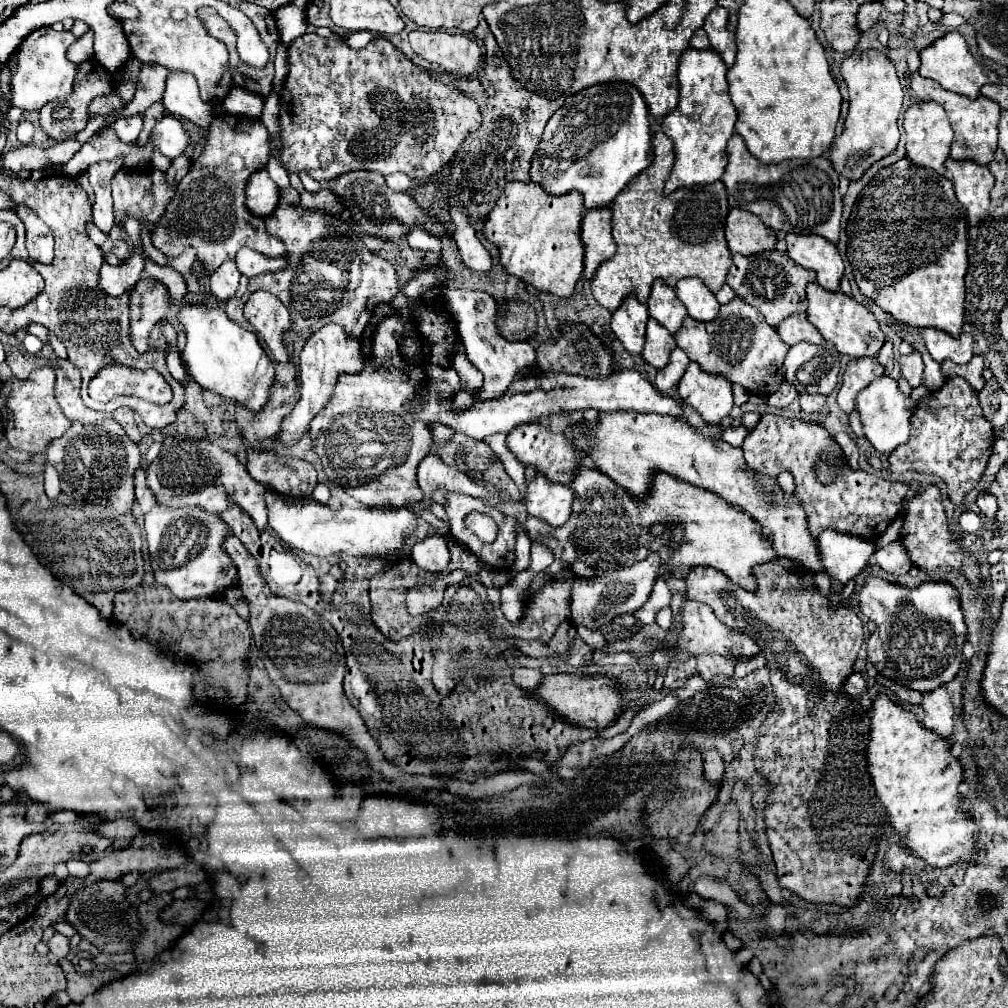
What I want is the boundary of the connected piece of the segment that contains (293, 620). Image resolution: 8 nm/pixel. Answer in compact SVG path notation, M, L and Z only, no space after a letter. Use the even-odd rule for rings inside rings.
M229 537L225 541L225 549L239 571L239 587L249 607L249 625L253 631L255 647L259 649L259 657L263 659L267 675L279 687L289 707L295 709L307 723L319 729L329 729L339 735L345 735L353 745L365 751L369 763L379 769L387 779L397 781L397 777L405 775L395 763L389 763L385 759L383 751L369 735L359 711L345 697L345 651L333 625L303 603L273 595L259 567L249 563L253 555L249 555L245 545L239 543L237 537Z

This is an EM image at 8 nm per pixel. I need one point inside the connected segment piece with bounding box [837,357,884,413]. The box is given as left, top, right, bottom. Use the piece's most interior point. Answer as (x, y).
(859, 374)

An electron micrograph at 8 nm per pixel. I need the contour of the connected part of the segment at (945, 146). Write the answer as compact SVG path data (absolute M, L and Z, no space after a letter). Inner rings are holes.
M929 101L913 103L903 115L903 129L907 141L907 157L919 167L929 167L939 175L943 175L945 171L943 163L949 157L949 147L953 141L953 129L949 125L949 117L945 115L945 109L939 103L929 103Z

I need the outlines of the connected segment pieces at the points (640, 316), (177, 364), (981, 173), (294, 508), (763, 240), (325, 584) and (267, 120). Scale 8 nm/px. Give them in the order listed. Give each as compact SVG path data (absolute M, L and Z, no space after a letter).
M629 295L621 307L613 313L611 329L621 339L625 349L633 355L641 353L645 345L645 327L647 327L649 311L645 303L641 303L635 295Z
M169 341L169 355L167 355L167 367L169 367L169 373L179 381L183 383L185 381L185 369L183 369L183 363L181 363L181 357L179 357L179 351L177 351L177 345L171 345L173 341Z
M953 161L945 163L947 171L953 173L953 189L959 203L967 209L967 219L979 223L979 219L989 209L989 191L993 189L993 175L987 167L981 167L973 161Z
M265 485L263 493L267 505L269 525L289 545L303 553L329 557L335 553L349 553L353 557L383 557L391 559L403 547L403 539L415 529L415 515L403 507L341 507L331 509L311 499L311 505L291 505L287 495Z
M741 209L729 211L725 237L729 249L741 255L753 255L765 249L773 249L777 243L775 231L769 231L769 227L765 227L761 219L757 219L757 215Z
M326 574L321 577L321 585L319 585L319 591L323 595L325 601L331 601L331 593L337 589L337 579L331 574Z
M271 94L265 99L261 122L267 127L269 135L279 133L279 109L279 97L277 95Z

